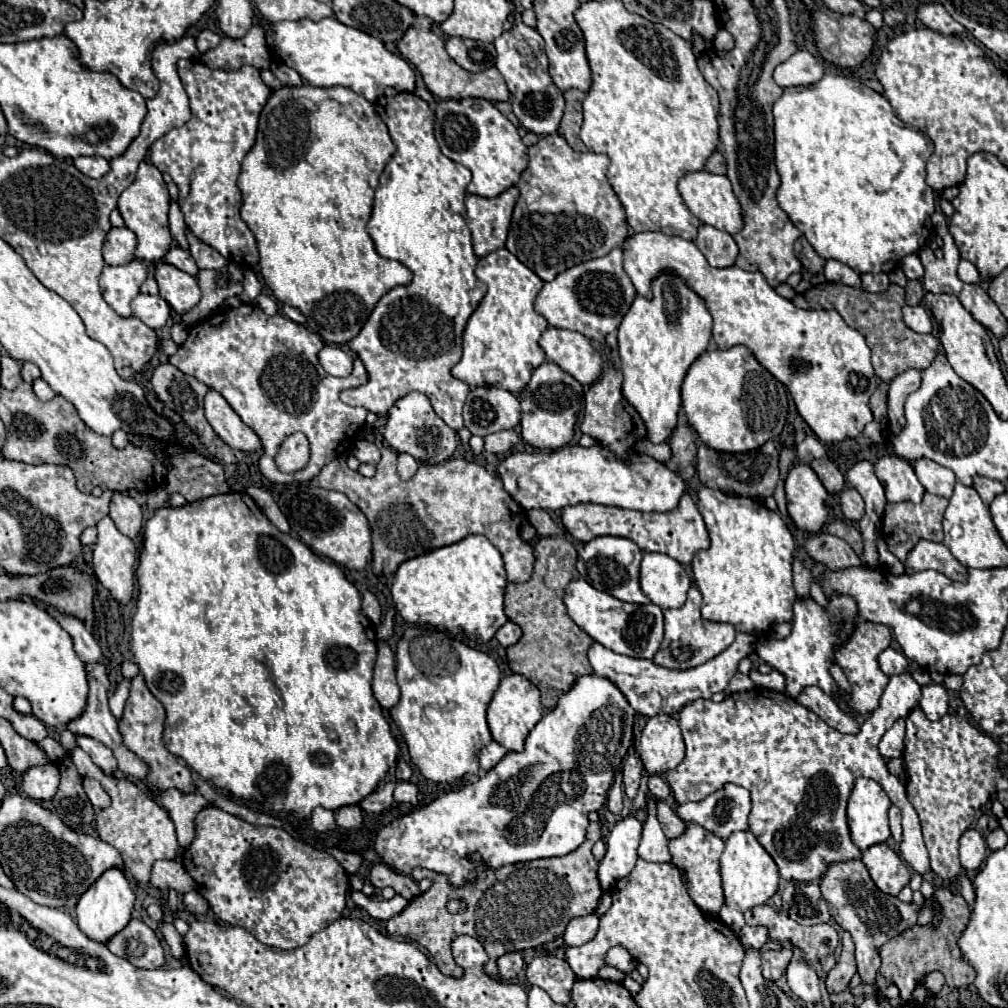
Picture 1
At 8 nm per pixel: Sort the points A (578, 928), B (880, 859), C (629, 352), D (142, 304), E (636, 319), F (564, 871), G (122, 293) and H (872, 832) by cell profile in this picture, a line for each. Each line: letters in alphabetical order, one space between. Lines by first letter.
A
B
C E
D
F
G
H

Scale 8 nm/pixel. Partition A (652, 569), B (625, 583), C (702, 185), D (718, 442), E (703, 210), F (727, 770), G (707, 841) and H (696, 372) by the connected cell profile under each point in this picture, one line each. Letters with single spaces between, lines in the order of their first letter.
A
B
C E
D H
F
G

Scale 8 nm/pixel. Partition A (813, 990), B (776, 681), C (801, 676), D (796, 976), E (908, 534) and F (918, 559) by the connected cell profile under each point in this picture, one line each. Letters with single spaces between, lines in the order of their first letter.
A D
B
C
E
F

